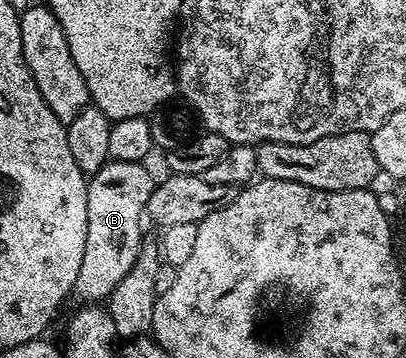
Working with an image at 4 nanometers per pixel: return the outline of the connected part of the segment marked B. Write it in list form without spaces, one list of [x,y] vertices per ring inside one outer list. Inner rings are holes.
[[[107,160],[101,171],[90,174],[87,183],[87,234],[85,256],[81,258],[81,271],[73,290],[83,303],[103,303],[111,292],[129,275],[133,263],[137,263],[139,249],[145,240],[143,221],[147,212],[149,195],[157,184],[151,178],[148,166],[142,161]]]

